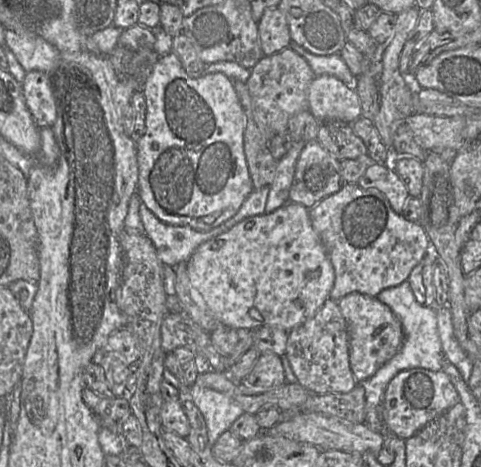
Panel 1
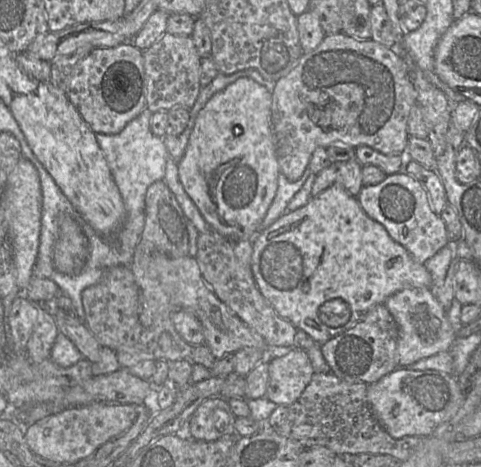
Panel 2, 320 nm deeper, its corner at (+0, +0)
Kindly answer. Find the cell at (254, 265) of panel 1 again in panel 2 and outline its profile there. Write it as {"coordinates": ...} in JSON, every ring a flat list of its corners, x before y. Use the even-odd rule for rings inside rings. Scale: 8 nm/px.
{"coordinates":[[333,185,315,197,311,197,308,203,297,210,284,213,275,222,261,229,251,240,253,252,251,256,251,271,256,285,262,295,273,306,277,314,289,321,297,329,306,332,319,344,352,328,364,314,374,305,384,304,391,295,407,288,429,288,432,278,423,263,418,263,409,252,398,242,394,241,385,227,370,218,360,206,357,197,350,195,342,186]]}

